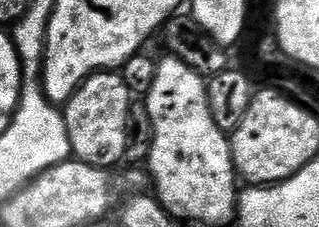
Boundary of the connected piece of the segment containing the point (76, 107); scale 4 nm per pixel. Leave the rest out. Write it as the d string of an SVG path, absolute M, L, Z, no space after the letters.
M107 70L88 76L64 105L73 159L107 170L113 169L113 164L123 163L126 160L126 148L130 145L128 122L131 103L128 86L117 71Z

